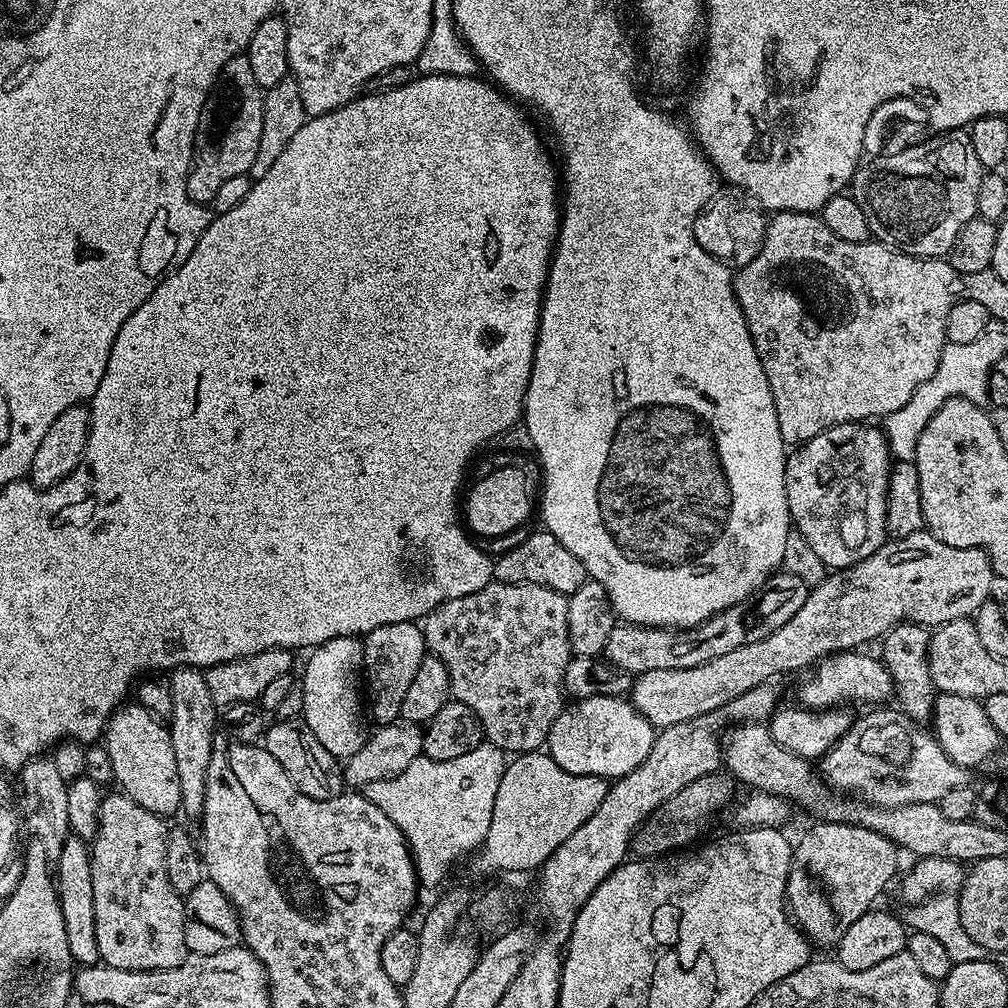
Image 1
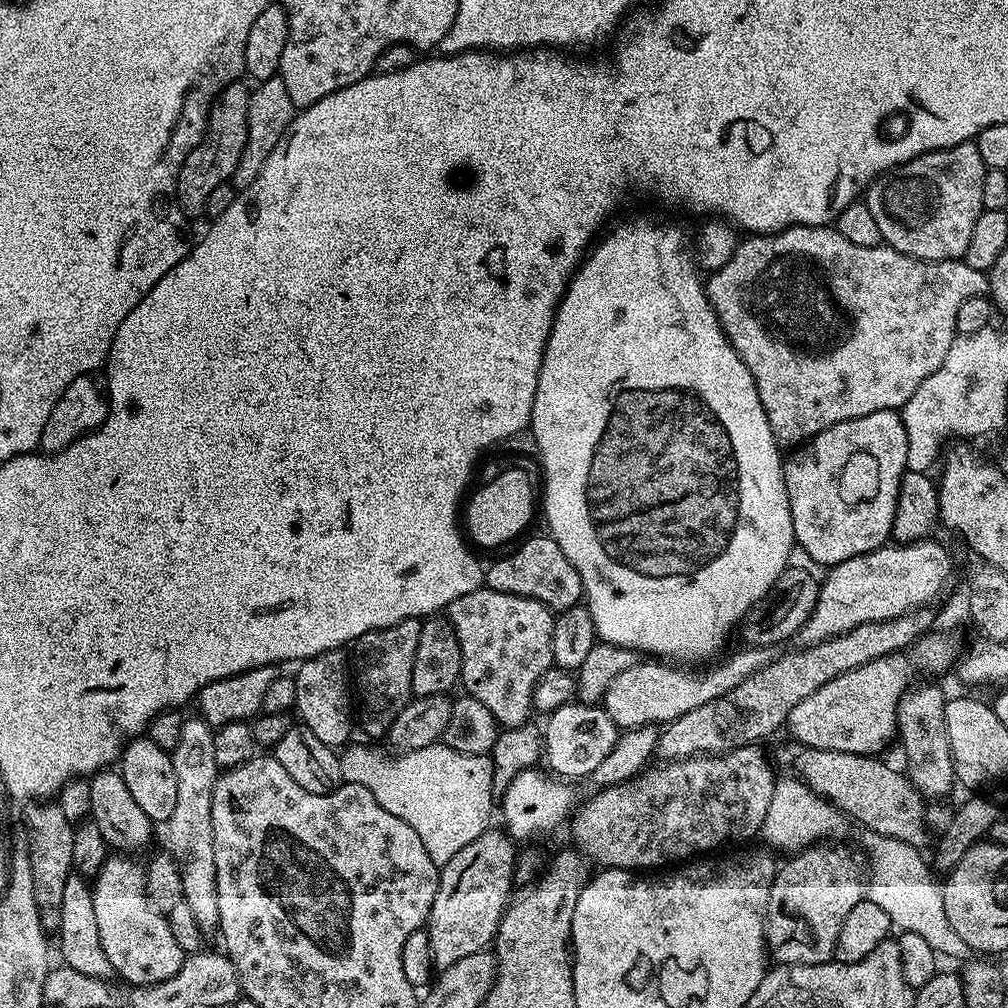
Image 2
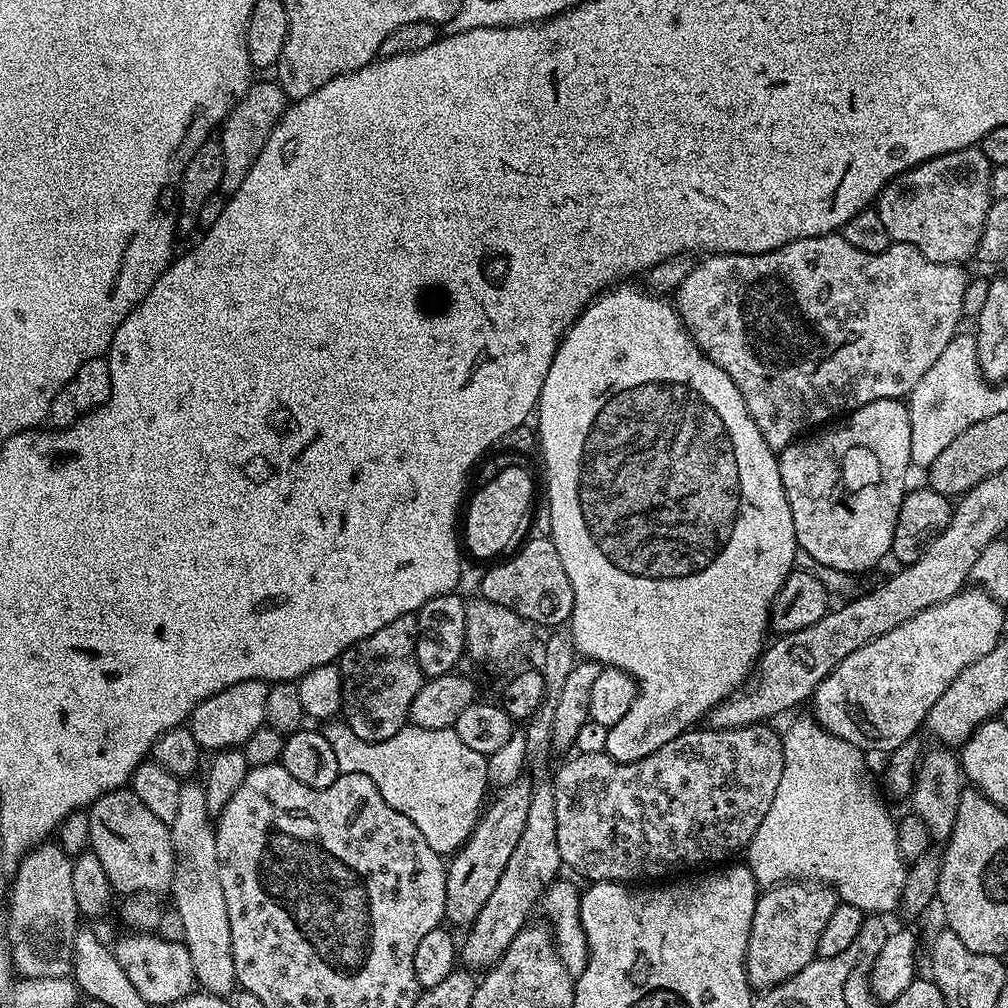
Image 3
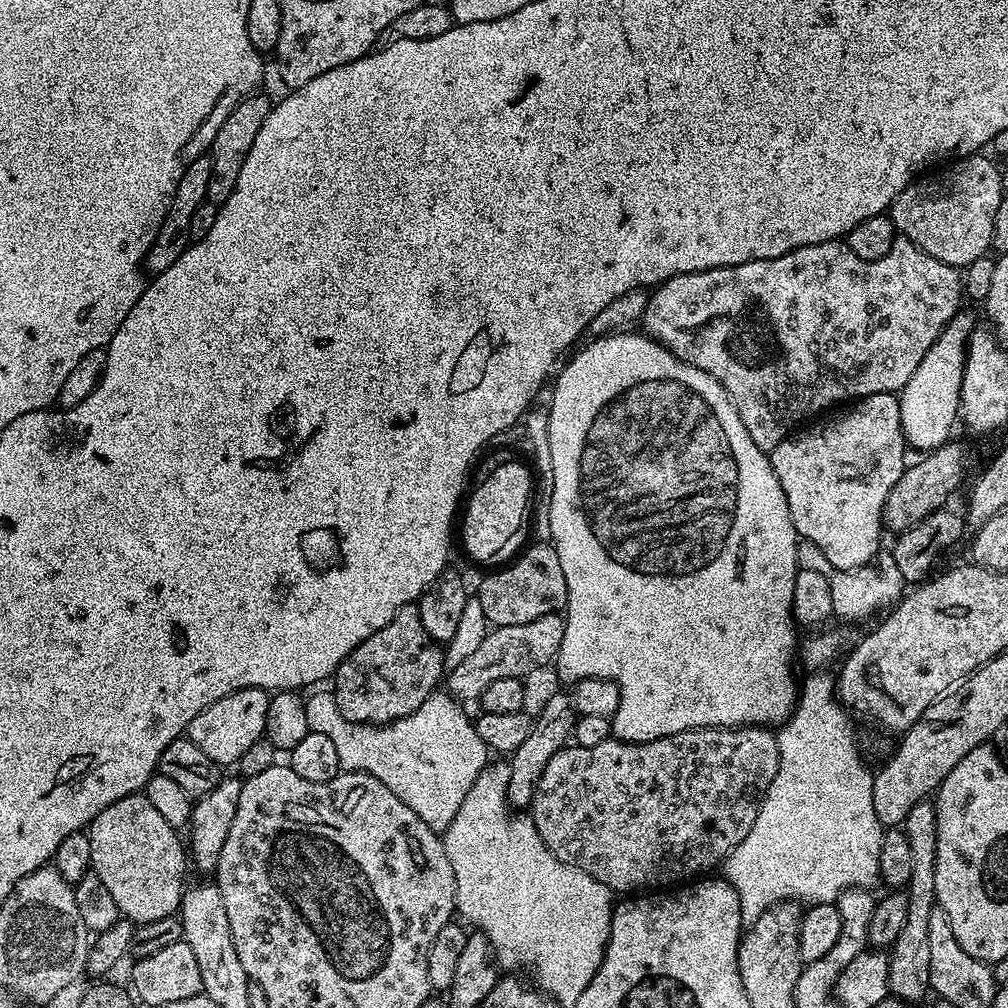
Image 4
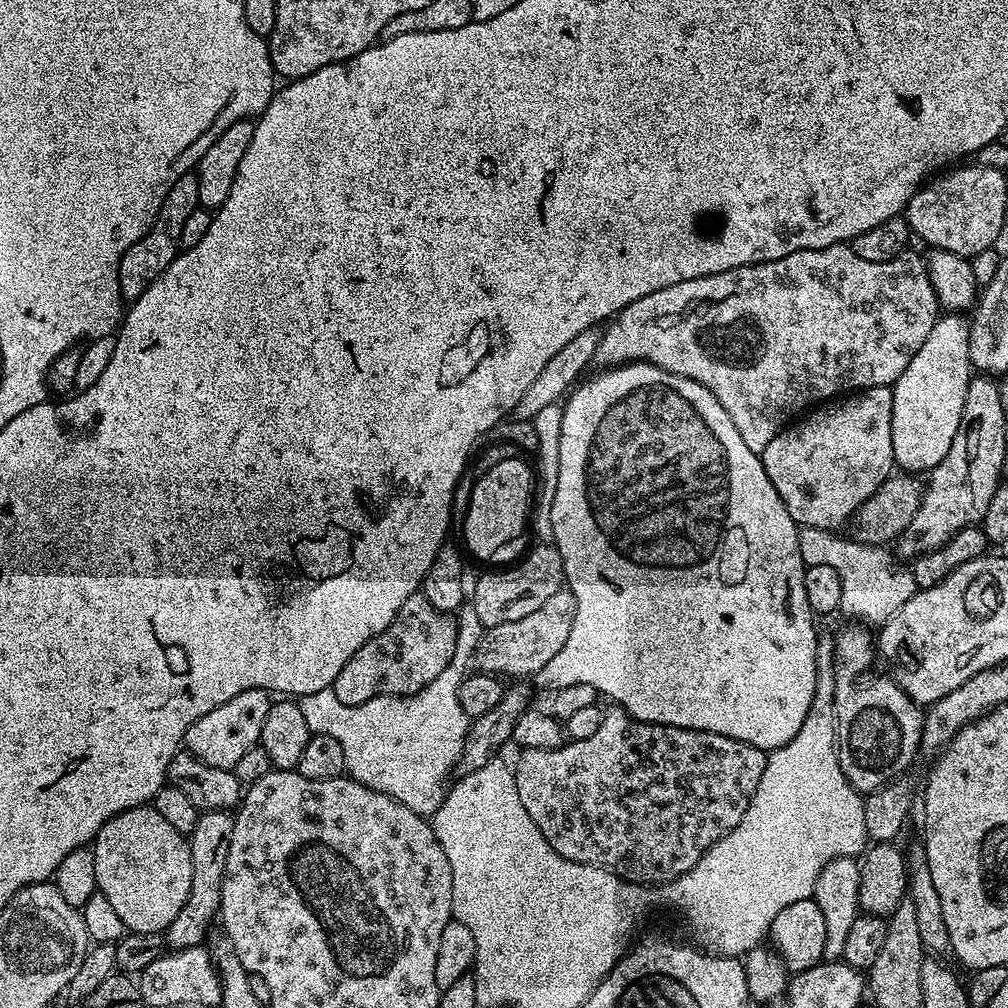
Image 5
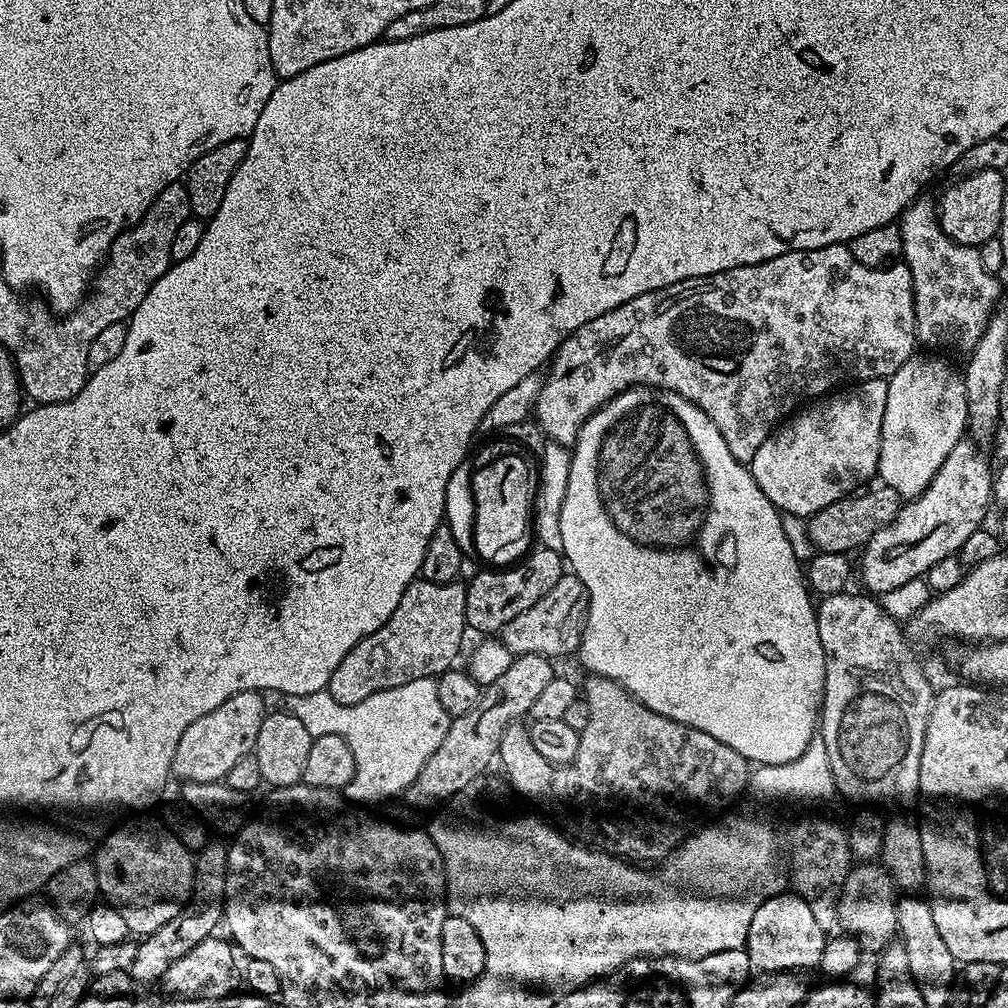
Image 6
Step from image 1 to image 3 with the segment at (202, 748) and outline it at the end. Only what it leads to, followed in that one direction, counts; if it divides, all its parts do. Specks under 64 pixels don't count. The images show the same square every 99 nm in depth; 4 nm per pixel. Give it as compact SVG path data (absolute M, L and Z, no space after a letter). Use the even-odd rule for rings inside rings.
M181 783L178 790L178 814L170 826L170 842L174 846L174 858L176 859L170 889L171 907L182 918L182 930L184 931L182 943L190 950L190 962L194 962L197 985L205 993L225 998L231 997L232 988L237 987L237 982L234 954L230 946L230 918L226 918L226 898L222 895L222 882L218 878L218 846L216 845L214 816L206 806L203 783Z

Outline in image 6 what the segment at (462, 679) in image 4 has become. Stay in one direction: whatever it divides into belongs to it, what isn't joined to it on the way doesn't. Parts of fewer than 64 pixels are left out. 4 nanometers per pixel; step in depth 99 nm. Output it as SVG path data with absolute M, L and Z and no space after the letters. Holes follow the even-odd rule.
M565 574L554 582L554 587L530 610L525 610L523 614L518 614L518 618L510 618L506 626L501 628L498 639L504 643L513 656L522 654L542 654L549 658L556 656L568 656L577 651L580 640L584 636L584 622L588 615L588 592L582 586L582 582L577 576Z

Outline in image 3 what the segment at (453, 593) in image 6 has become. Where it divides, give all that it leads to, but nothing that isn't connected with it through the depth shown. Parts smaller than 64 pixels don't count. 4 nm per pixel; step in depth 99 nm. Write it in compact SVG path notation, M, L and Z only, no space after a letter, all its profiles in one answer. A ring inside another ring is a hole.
M415 615L394 618L382 630L362 638L342 653L338 661L342 678L342 720L358 738L373 744L386 738L394 738L409 723L408 711L414 702L414 694L425 682L425 674L418 666L416 657L416 618Z

